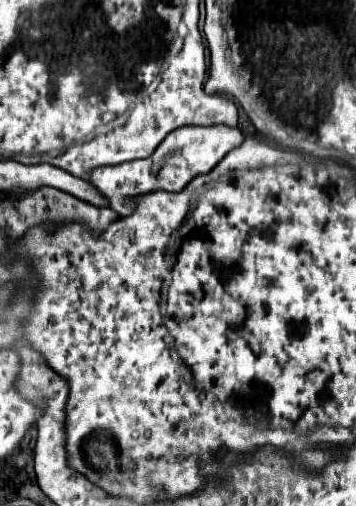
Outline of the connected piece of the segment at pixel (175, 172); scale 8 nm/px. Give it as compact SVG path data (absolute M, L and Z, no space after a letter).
M211 125L211 127L179 127L171 131L153 155L147 159L137 159L121 163L115 167L97 167L89 173L89 183L109 201L109 207L119 215L129 215L133 211L133 199L151 191L181 191L195 175L209 173L231 149L243 143L243 133L239 127Z

